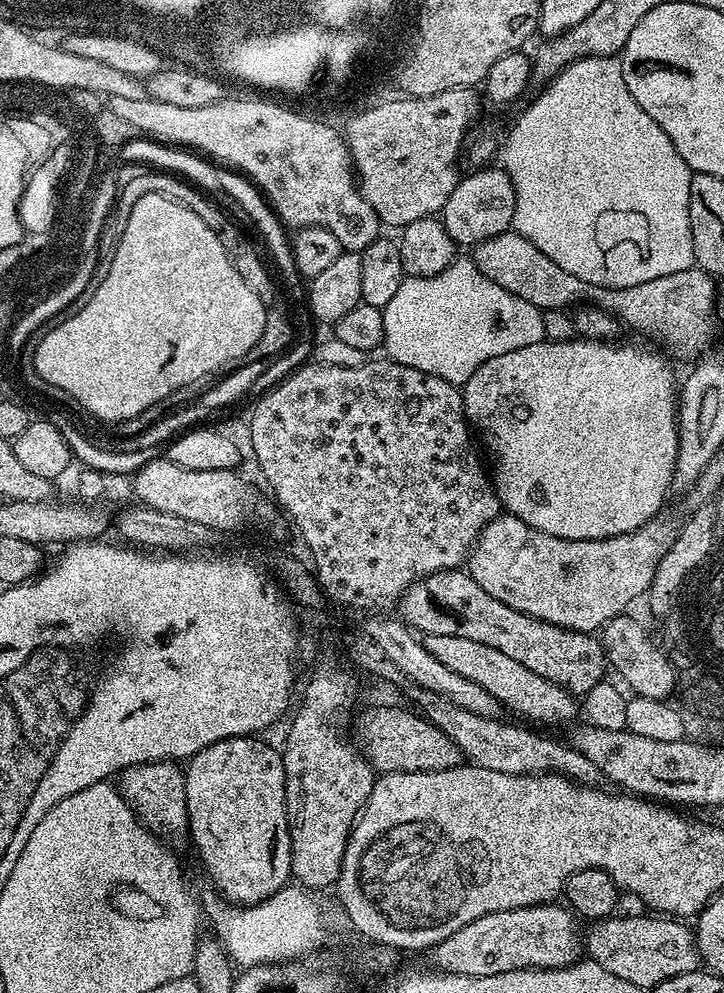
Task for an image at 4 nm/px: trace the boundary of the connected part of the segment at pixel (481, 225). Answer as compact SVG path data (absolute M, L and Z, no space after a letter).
M480 166L469 174L461 175L454 186L454 194L446 198L442 213L444 229L457 246L475 246L483 240L492 240L498 234L509 231L514 218L514 186L503 167Z

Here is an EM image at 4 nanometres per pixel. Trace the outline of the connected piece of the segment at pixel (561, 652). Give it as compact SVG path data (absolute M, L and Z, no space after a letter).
M467 571L429 572L427 576L413 580L399 597L399 608L399 619L417 633L424 636L454 634L458 638L471 638L474 642L494 646L494 650L502 650L502 654L514 658L514 662L522 662L526 670L534 670L534 674L546 678L546 682L562 686L577 698L584 698L592 687L605 679L604 649L595 635L566 630L530 618L518 610L510 610L506 602L490 598Z

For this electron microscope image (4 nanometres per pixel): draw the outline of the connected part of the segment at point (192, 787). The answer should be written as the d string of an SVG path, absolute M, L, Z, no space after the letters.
M255 735L214 742L187 761L183 769L188 807L188 832L216 888L232 906L257 904L285 887L292 876L292 843L288 833L284 758Z

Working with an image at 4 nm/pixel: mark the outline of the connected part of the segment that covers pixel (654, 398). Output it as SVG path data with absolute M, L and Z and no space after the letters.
M545 338L539 344L534 346L522 346L522 350L510 350L510 354L498 354L498 358L490 358L470 374L470 378L462 386L462 395L464 397L464 415L471 427L484 439L484 444L488 447L488 452L492 455L492 468L490 464L490 479L496 489L496 496L500 499L503 511L509 516L517 516L526 526L534 530L542 530L542 534L554 534L554 538L566 538L567 540L601 540L638 530L647 520L661 515L664 499L670 496L672 487L672 475L676 465L676 451L678 450L678 440L680 433L678 431L678 384L672 381L672 368L656 352L651 352L648 348L639 348L636 344L612 344L602 340L586 340L575 338L576 340L551 340Z

